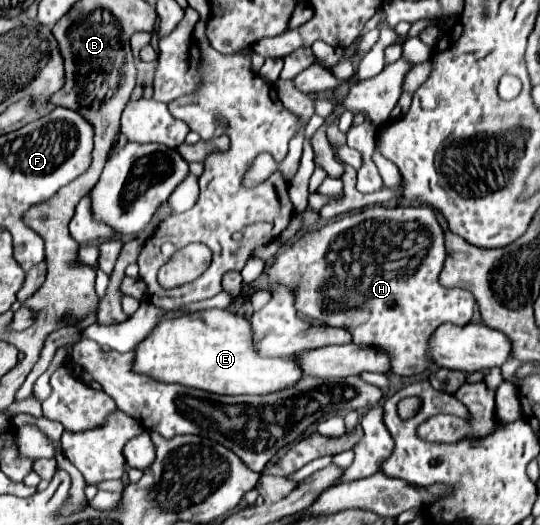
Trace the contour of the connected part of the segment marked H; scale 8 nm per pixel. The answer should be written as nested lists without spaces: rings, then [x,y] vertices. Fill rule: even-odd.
[[[374,205],[358,213],[340,215],[320,229],[306,231],[296,241],[282,247],[272,267],[268,267],[268,281],[298,287],[296,309],[300,315],[324,325],[346,327],[356,345],[384,349],[392,357],[392,373],[416,375],[424,373],[432,359],[428,357],[430,339],[436,327],[446,321],[466,325],[474,313],[472,293],[466,289],[448,289],[440,285],[440,271],[448,257],[444,229],[436,213],[426,207],[384,207]]]

